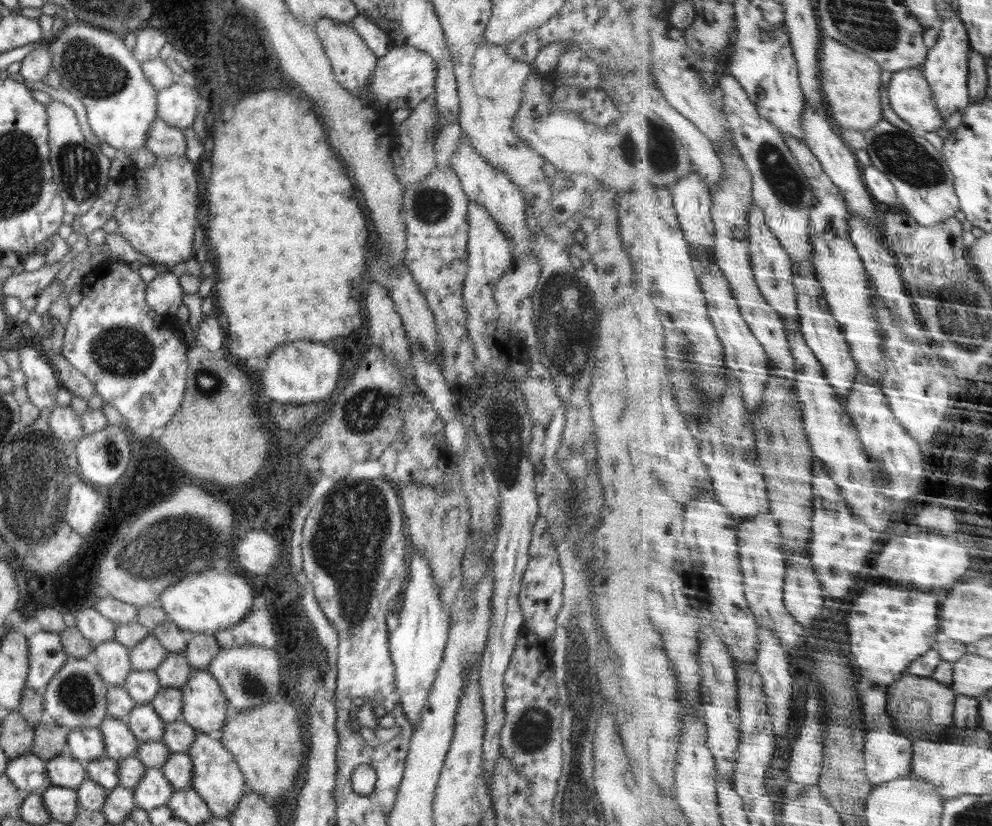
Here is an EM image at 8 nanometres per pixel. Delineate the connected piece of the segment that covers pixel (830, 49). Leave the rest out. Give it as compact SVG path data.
M825 37L820 52L823 93L828 102L829 115L839 129L867 131L884 120L882 108L881 65L869 55L857 52L839 40Z

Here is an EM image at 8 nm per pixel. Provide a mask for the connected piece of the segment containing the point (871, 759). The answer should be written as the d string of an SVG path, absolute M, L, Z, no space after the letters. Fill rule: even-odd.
M874 730L867 736L867 773L874 785L902 779L913 772L914 737Z

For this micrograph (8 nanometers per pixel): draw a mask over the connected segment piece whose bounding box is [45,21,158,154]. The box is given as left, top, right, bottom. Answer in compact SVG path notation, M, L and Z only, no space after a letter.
M76 21L66 24L62 32L45 46L52 59L52 69L60 75L61 87L82 101L88 114L88 124L99 140L118 150L124 150L126 154L129 150L146 148L146 138L152 128L152 121L158 117L158 90L148 82L141 63L128 50L123 38L115 32Z

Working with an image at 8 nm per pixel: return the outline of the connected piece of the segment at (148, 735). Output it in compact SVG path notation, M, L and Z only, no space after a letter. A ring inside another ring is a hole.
M136 703L123 720L140 741L161 741L166 722L156 714L151 703Z

